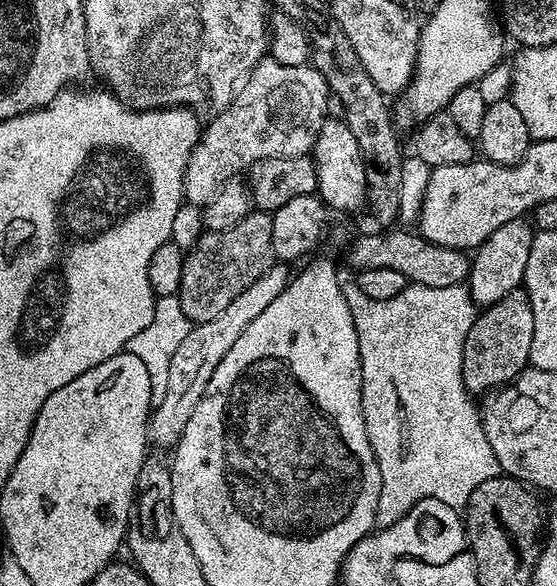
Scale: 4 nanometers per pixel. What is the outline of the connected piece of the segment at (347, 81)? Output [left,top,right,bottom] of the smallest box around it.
[307,18,404,226]

